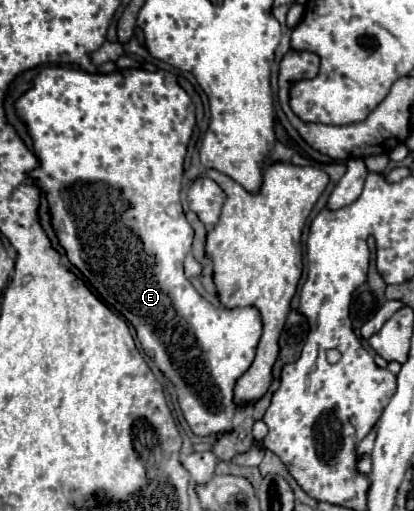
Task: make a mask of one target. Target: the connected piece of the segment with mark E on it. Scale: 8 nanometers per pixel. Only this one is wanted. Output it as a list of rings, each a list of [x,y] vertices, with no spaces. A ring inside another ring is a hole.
[[[44,67],[40,69],[38,77],[34,79],[34,87],[22,95],[16,103],[16,111],[20,119],[26,123],[32,141],[34,141],[34,153],[40,159],[40,167],[32,173],[32,179],[36,185],[40,185],[50,201],[50,213],[52,213],[52,223],[54,231],[60,239],[60,245],[66,249],[68,259],[74,267],[80,269],[82,279],[86,285],[114,311],[124,315],[136,329],[136,337],[140,345],[144,347],[146,355],[156,363],[156,367],[172,381],[178,393],[178,403],[184,413],[184,419],[188,421],[190,429],[194,435],[204,437],[204,435],[216,435],[220,431],[228,431],[232,427],[232,417],[238,411],[238,405],[232,401],[232,389],[234,381],[252,365],[254,355],[256,355],[256,345],[262,335],[262,325],[260,325],[260,313],[254,307],[238,307],[238,309],[224,309],[224,307],[212,307],[206,299],[202,299],[196,289],[190,285],[190,281],[184,277],[184,267],[182,261],[190,251],[194,231],[190,223],[186,221],[182,207],[180,207],[180,183],[182,183],[182,173],[184,173],[184,157],[186,157],[186,147],[192,137],[192,131],[196,126],[195,108],[188,93],[178,85],[174,73],[166,71],[142,71],[142,69],[118,69],[110,75],[100,75],[100,73],[86,73],[80,69],[72,67]]]

